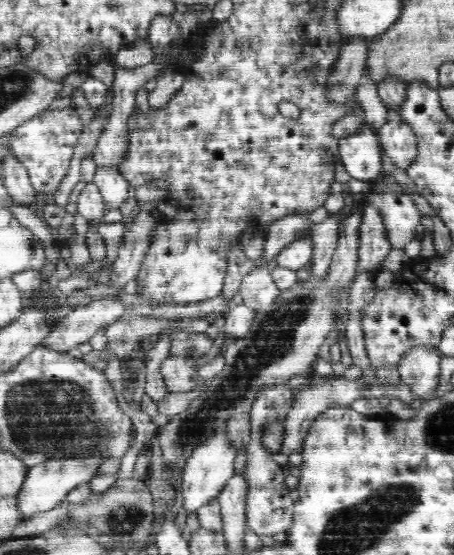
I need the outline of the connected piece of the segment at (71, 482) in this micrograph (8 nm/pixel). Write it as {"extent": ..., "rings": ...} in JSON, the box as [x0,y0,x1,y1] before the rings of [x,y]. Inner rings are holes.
{"extent":[16,462,101,521],"rings":[[[43,462],[35,467],[28,468],[25,483],[22,483],[21,491],[16,496],[16,509],[20,515],[20,521],[30,518],[35,513],[49,511],[55,506],[59,506],[66,495],[75,490],[82,483],[87,483],[101,467],[101,462]]]}

